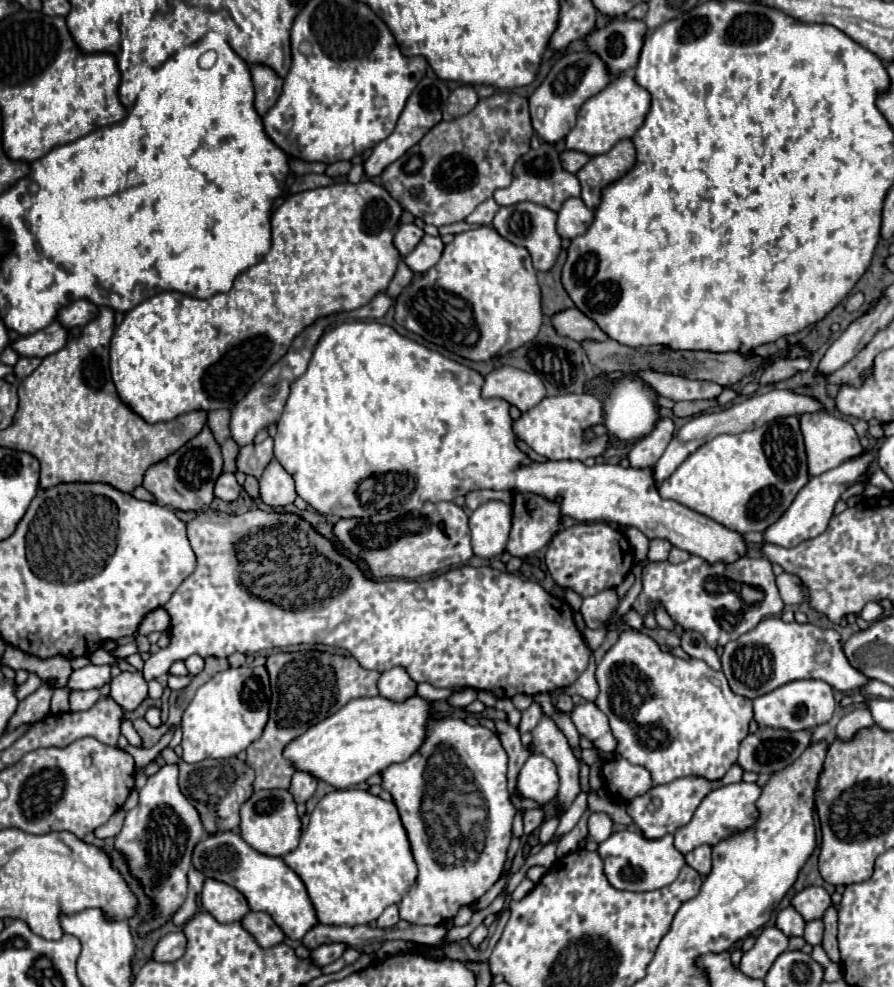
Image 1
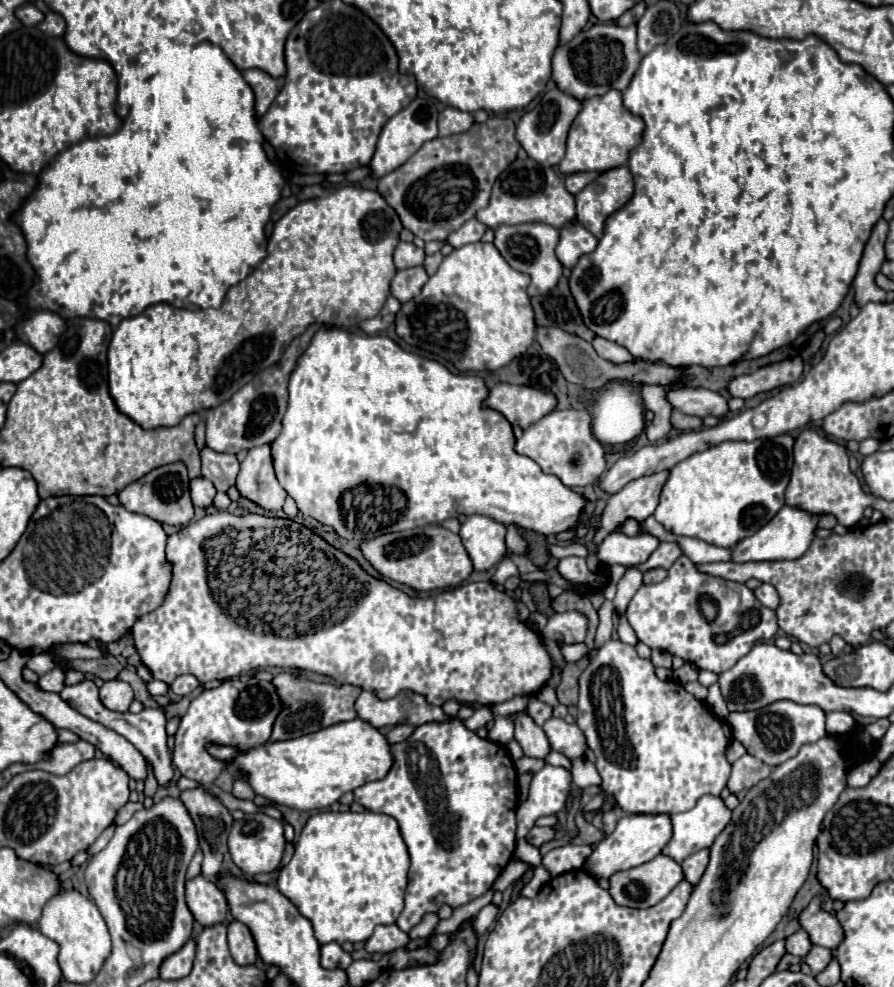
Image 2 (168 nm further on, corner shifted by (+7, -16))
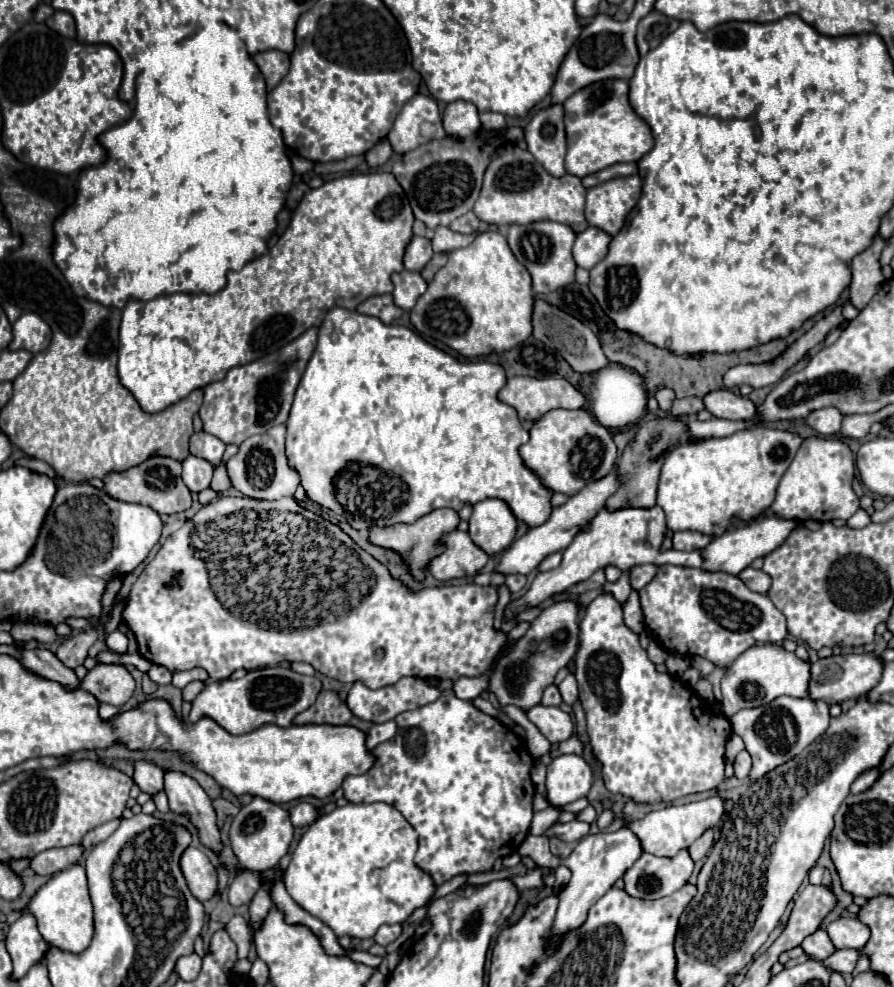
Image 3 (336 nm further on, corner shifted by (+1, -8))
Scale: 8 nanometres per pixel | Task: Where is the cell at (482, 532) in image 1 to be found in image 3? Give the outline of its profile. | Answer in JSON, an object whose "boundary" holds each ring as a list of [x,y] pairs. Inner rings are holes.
{"boundary":[[[483,500],[473,506],[469,518],[471,540],[489,556],[501,554],[511,546],[517,530],[517,520],[503,500]]]}

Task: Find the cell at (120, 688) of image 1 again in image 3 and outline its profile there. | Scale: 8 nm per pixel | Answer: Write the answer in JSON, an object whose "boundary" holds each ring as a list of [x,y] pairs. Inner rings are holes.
{"boundary":[[[97,664],[83,680],[81,688],[91,692],[99,702],[123,706],[135,690],[135,680],[125,666]]]}

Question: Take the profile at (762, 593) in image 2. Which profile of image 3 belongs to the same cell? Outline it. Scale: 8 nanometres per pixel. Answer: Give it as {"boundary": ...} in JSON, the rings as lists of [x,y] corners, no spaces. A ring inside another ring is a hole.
{"boundary":[[[745,568],[739,578],[753,590],[759,594],[767,594],[771,588],[771,576],[765,574],[763,570],[755,570],[755,568]]]}

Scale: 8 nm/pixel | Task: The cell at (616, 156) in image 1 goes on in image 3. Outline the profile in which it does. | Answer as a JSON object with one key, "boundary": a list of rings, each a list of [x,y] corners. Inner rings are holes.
{"boundary":[[[637,174],[613,178],[587,190],[585,218],[591,226],[615,236],[625,224],[625,216],[633,210],[641,196],[641,178]]]}

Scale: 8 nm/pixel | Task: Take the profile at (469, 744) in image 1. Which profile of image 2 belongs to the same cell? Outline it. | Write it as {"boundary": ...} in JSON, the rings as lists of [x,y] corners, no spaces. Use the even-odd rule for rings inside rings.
{"boundary":[[[459,718],[417,726],[407,740],[391,746],[391,754],[393,766],[387,776],[355,788],[353,794],[355,802],[365,806],[365,810],[389,814],[399,822],[403,840],[409,848],[411,868],[405,908],[397,918],[397,926],[409,932],[427,912],[437,912],[443,904],[459,908],[483,896],[509,864],[515,850],[515,810],[519,802],[517,770],[505,746],[489,738],[479,738],[477,732],[469,730]]]}

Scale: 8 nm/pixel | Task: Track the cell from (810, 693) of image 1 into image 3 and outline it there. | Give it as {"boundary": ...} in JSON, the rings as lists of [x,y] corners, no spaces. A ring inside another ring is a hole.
{"boundary":[[[779,696],[771,704],[759,708],[739,710],[729,718],[733,732],[743,738],[745,748],[753,758],[751,778],[761,778],[773,768],[785,764],[789,758],[795,758],[803,748],[807,748],[827,730],[829,720],[831,720],[829,704],[825,700],[791,698],[791,696]]]}

